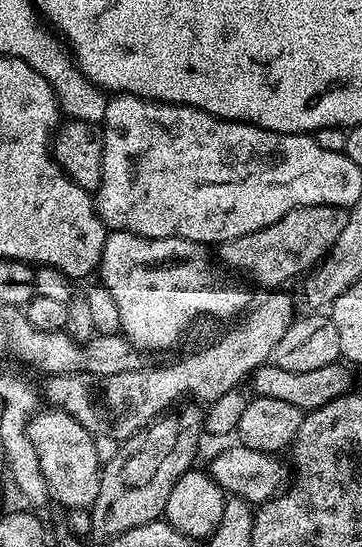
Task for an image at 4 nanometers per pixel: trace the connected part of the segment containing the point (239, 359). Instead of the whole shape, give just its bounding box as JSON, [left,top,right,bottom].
[43,289,295,441]

